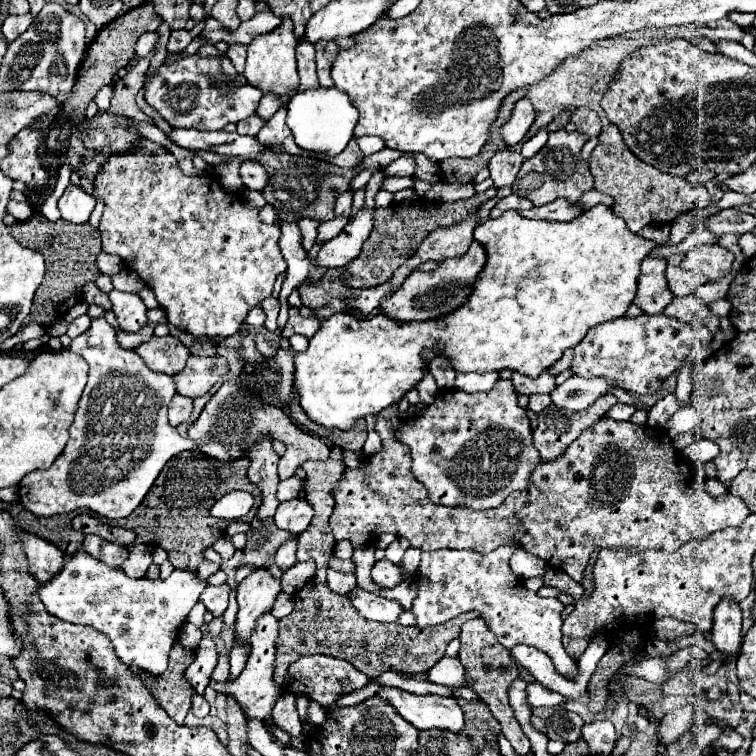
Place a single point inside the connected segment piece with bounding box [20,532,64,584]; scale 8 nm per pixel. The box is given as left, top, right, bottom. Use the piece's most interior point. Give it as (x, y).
(44, 558)

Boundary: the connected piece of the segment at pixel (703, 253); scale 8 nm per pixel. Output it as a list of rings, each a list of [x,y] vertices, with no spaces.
[[[698,246],[684,256],[680,266],[692,272],[700,270],[708,282],[716,282],[732,272],[732,260],[734,256],[722,246]]]

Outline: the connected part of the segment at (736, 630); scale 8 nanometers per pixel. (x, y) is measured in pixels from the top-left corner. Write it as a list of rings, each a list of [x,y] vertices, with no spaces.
[[[720,600],[714,610],[712,642],[720,652],[738,656],[740,648],[740,630],[742,630],[742,608],[736,600]]]

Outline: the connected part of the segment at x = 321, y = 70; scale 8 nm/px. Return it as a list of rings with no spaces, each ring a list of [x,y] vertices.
[[[320,40],[314,44],[316,46],[316,70],[318,70],[318,80],[320,86],[330,88],[332,86],[332,78],[330,78],[330,68],[336,60],[336,52],[338,52],[338,44],[330,42],[330,40]]]

